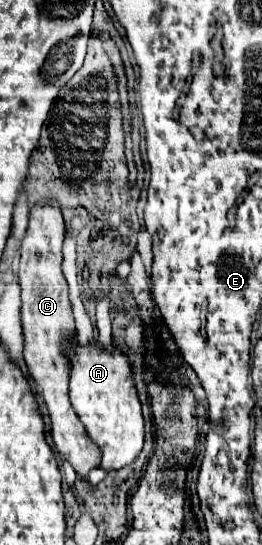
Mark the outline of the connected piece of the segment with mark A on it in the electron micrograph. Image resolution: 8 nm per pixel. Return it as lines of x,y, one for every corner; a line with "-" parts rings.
78,344
70,374
70,402
80,422
84,424
90,440
100,448
100,468
104,472
116,472
132,464
142,452
144,442
144,418
140,400
134,388
130,362
114,346
86,346

